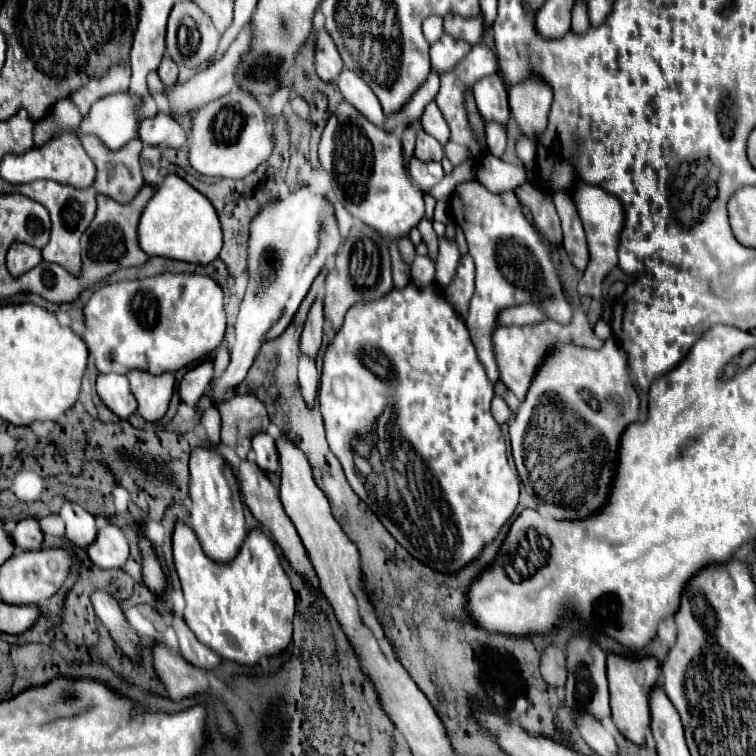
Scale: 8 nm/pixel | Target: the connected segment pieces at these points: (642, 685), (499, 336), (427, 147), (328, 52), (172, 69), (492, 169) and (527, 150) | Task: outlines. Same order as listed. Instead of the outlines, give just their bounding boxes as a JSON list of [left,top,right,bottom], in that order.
[[607,654,659,746],[493,310,605,398],[415,130,443,162],[315,28,343,82],[159,54,177,84],[477,153,527,193],[517,136,537,166]]

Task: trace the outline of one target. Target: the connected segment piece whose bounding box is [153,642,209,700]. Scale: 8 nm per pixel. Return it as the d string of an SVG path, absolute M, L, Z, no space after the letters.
M155 642L153 646L153 668L173 700L181 700L209 688L207 674L187 662L183 656L175 656L163 642Z

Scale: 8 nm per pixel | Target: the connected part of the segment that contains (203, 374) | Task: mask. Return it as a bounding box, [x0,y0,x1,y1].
[179,362,213,406]

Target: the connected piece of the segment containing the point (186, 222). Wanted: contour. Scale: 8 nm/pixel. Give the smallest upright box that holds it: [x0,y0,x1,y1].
[139,174,223,264]

